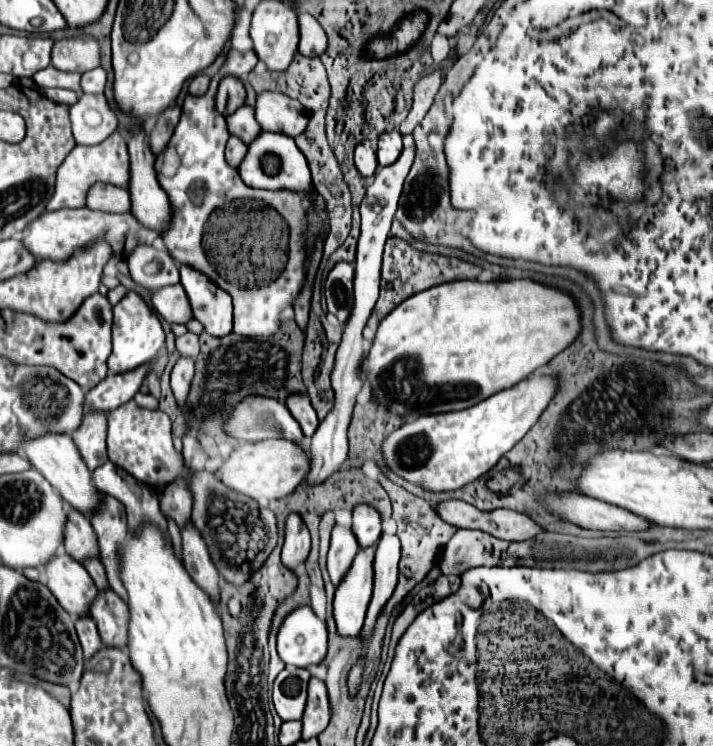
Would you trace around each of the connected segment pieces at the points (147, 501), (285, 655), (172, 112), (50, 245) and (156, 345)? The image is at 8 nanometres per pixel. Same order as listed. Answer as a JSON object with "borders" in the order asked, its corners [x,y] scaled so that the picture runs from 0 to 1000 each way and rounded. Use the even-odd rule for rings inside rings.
{"borders":[[[[149,618],[146,623],[140,623],[129,634],[129,642],[140,658],[174,674],[177,690],[180,690],[181,714],[194,709],[196,701],[202,701],[205,696],[233,709],[233,696],[224,685],[222,664],[210,650],[194,647],[188,639],[180,642],[180,634],[163,626],[157,618]]],[[[421,811],[401,824],[390,846],[390,878],[401,891],[446,891],[457,881],[460,843],[435,811]]],[[[238,143],[222,157],[222,165],[219,165],[219,170],[213,173],[213,178],[208,184],[208,192],[210,192],[210,200],[213,200],[216,208],[224,208],[233,200],[241,178],[247,173],[250,157],[252,157],[252,146],[250,143]]],[[[115,277],[115,280],[62,283],[56,291],[50,291],[36,304],[36,315],[31,320],[31,328],[50,347],[87,350],[87,347],[98,345],[107,334],[132,326],[137,318],[146,318],[149,323],[154,323],[154,328],[160,334],[160,345],[177,347],[191,328],[196,328],[196,326],[213,328],[222,315],[216,310],[202,307],[199,302],[194,302],[194,296],[191,296],[191,292],[182,284],[157,288],[157,286],[143,286],[143,283],[129,283],[123,277]]],[[[180,390],[177,398],[160,412],[160,433],[157,433],[157,476],[151,479],[151,495],[157,500],[177,500],[196,489],[208,489],[219,484],[230,468],[230,441],[224,428],[213,420],[213,414],[199,403],[196,395]]]]}

